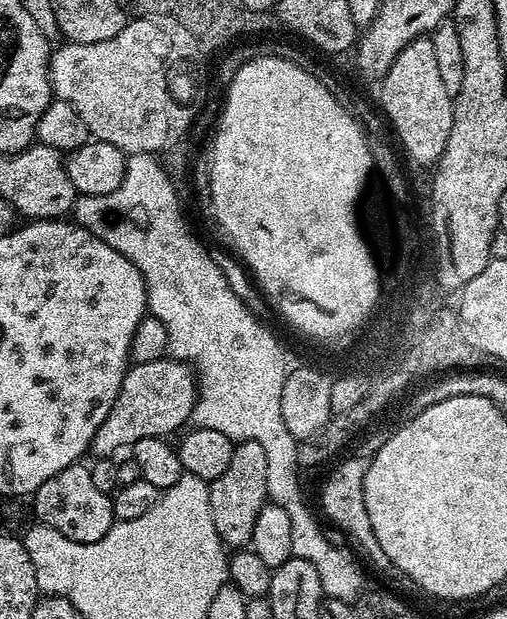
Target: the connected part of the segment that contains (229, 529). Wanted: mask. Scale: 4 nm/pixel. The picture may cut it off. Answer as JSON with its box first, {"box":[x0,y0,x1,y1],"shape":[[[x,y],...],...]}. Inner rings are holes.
{"box":[209,440,268,547],"shape":[[[240,440],[233,451],[233,460],[223,474],[217,475],[209,483],[209,511],[211,527],[216,538],[219,537],[230,547],[247,547],[251,544],[253,523],[261,507],[268,504],[266,491],[266,472],[268,461],[265,460],[264,448],[251,440]]]}

